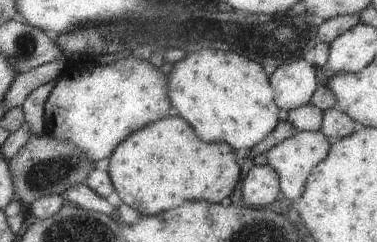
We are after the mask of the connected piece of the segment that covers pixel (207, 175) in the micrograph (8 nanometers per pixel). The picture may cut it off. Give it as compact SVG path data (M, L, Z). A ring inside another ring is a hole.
M174 113L131 134L109 157L107 171L120 200L142 214L166 212L187 200L222 202L240 180L235 150L225 142L201 141L192 126Z

